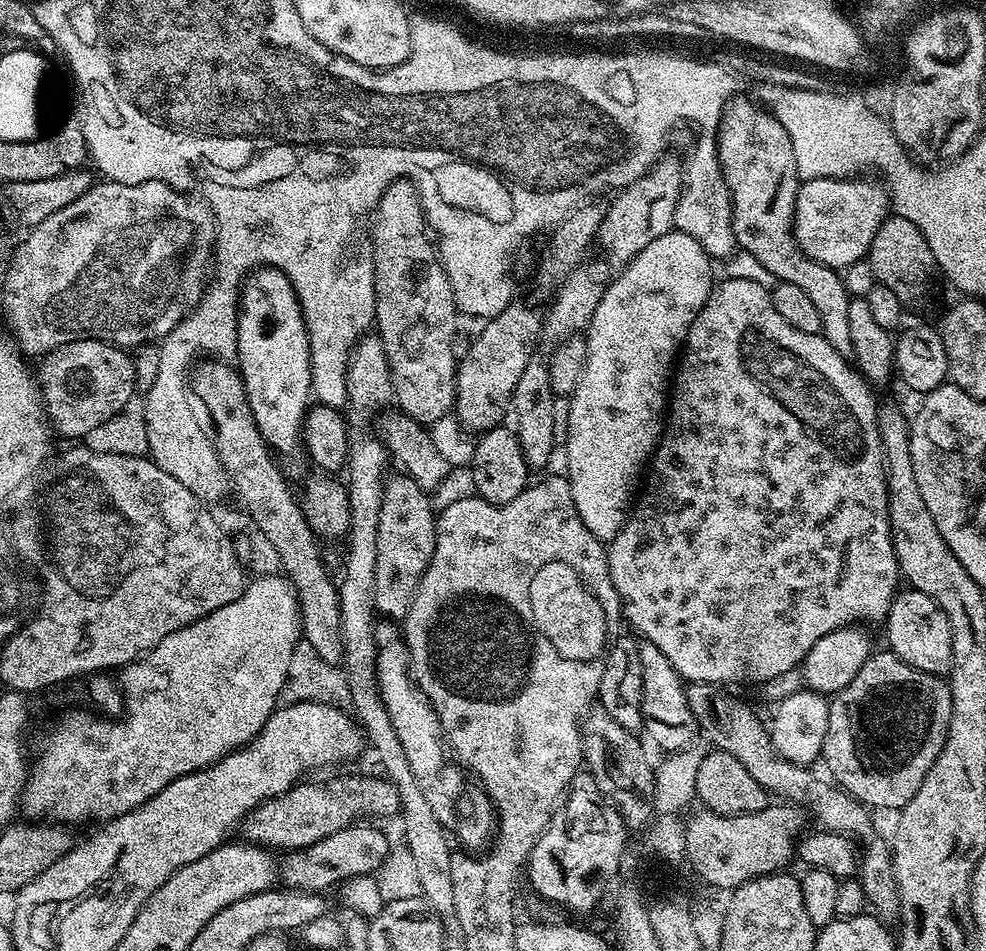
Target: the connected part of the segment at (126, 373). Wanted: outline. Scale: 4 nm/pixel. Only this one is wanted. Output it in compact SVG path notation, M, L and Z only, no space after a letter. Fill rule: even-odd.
M78 339L74 342L58 346L41 359L40 368L36 370L36 381L40 389L45 413L51 427L56 428L64 436L85 436L91 433L91 426L101 420L102 414L107 414L119 408L128 397L131 388L132 370L128 360L124 358L125 349L115 344L105 344L103 340Z

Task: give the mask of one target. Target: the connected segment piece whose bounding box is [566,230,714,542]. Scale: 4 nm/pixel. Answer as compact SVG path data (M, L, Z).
M679 230L662 234L662 238L654 238L646 250L623 265L621 272L624 273L609 283L602 294L602 302L598 302L598 310L594 310L594 318L587 326L586 366L580 385L570 396L566 475L570 494L574 494L578 518L582 518L586 530L601 542L611 542L624 528L642 473L660 442L674 365L681 355L694 318L698 318L714 287L712 264L713 257L694 238L690 238L690 234Z

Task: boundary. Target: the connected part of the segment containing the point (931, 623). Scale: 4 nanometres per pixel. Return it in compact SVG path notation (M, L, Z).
M904 590L893 600L888 615L887 647L902 662L923 672L947 673L952 666L952 635L946 614L926 594Z

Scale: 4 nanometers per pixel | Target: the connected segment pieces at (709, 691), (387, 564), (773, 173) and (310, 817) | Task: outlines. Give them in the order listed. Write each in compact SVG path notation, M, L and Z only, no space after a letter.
M688 684L686 698L690 702L690 714L694 714L696 727L712 739L713 749L734 754L750 775L760 783L773 797L787 802L793 806L802 806L805 813L808 812L817 820L819 827L826 832L843 832L853 838L858 838L859 847L862 849L858 879L864 888L864 893L869 905L881 917L899 913L900 895L896 889L896 875L892 865L892 849L889 841L884 840L876 833L872 825L873 813L860 801L852 799L843 788L827 779L819 780L811 771L811 767L795 764L786 758L782 758L772 745L769 729L752 713L748 704L743 704L736 696L731 696L731 691L715 684Z
M399 474L400 476L389 475L384 481L384 497L382 498L382 506L380 507L380 513L378 514L378 534L376 535L376 569L374 570L374 594L376 595L376 610L381 617L387 618L392 622L403 621L404 616L410 610L412 605L412 599L414 594L418 590L420 585L420 579L422 574L426 570L426 566L430 562L430 558L434 554L434 546L436 545L436 517L437 513L432 512L432 504L428 501L430 498L429 493L424 491L418 486L414 480L407 474Z
M729 100L720 119L720 127L716 130L716 153L720 159L720 169L724 175L726 186L732 199L732 229L737 245L749 252L770 273L777 282L790 282L799 286L814 302L818 315L822 318L820 327L822 335L838 354L848 358L853 355L849 331L850 295L845 284L845 277L837 269L827 268L824 264L814 262L796 245L796 235L792 232L792 219L796 209L796 199L801 186L798 166L794 162L794 142L790 142L790 134L786 134L786 126L778 122L771 111L759 108L752 100Z
M336 776L325 784L299 782L281 796L271 797L257 805L238 825L247 843L269 850L305 848L343 828L364 822L367 816L392 816L401 811L402 801L391 780L376 776Z

